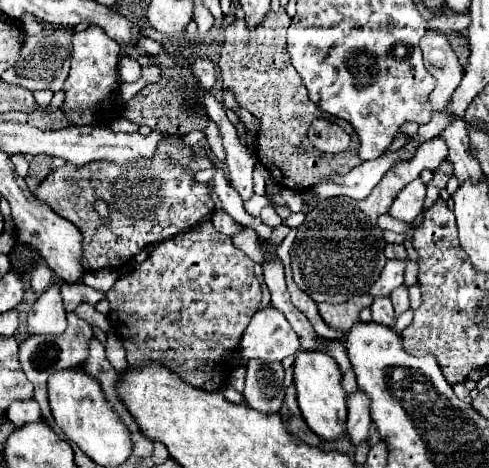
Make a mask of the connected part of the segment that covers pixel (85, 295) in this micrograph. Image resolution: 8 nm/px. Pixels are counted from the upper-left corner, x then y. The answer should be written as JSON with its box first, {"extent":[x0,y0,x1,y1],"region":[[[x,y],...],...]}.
{"extent":[62,283,104,313],"region":[[[62,283],[62,301],[64,301],[64,309],[70,313],[78,307],[78,303],[92,303],[96,305],[100,299],[104,299],[104,293],[102,291],[96,291],[84,283],[80,285],[68,285],[68,283]]]}

